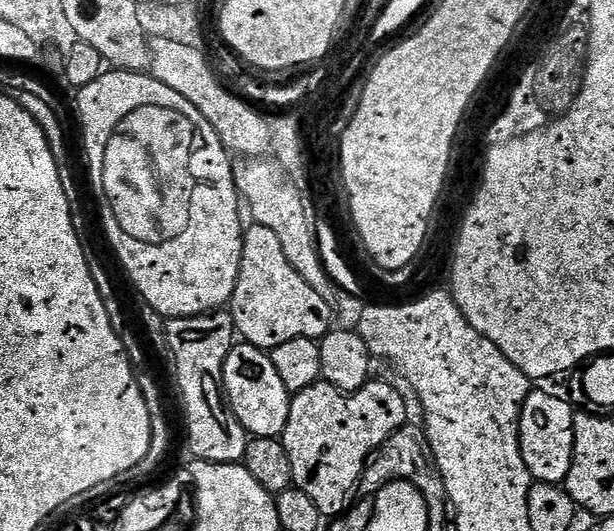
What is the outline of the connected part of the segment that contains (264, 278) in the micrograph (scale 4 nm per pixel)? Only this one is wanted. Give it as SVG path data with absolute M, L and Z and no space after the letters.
M258 226L245 232L245 245L241 255L241 269L231 301L231 315L236 335L246 344L272 350L283 342L295 342L295 338L320 341L334 327L331 304L319 296L284 258L283 246L269 229Z

